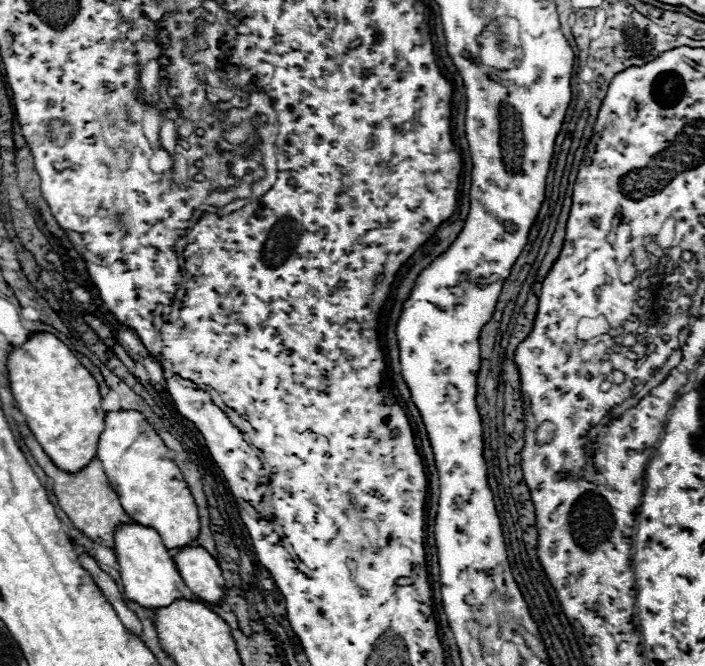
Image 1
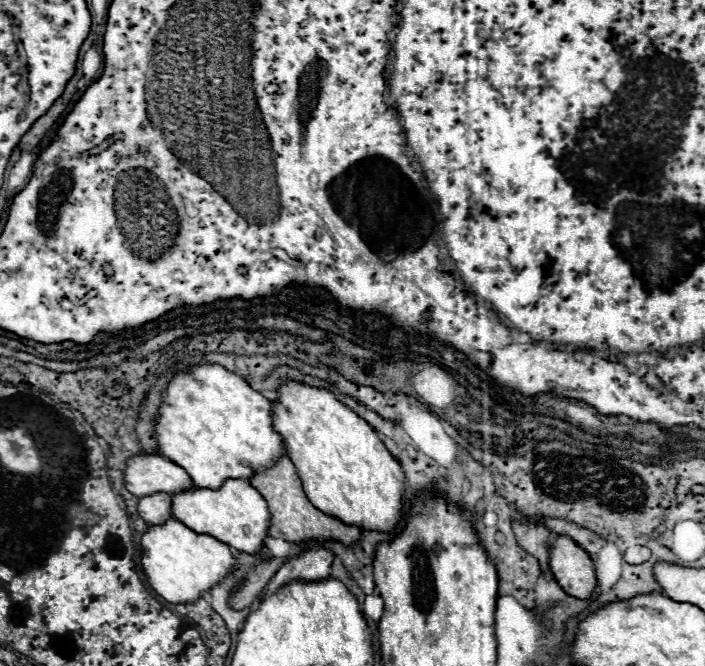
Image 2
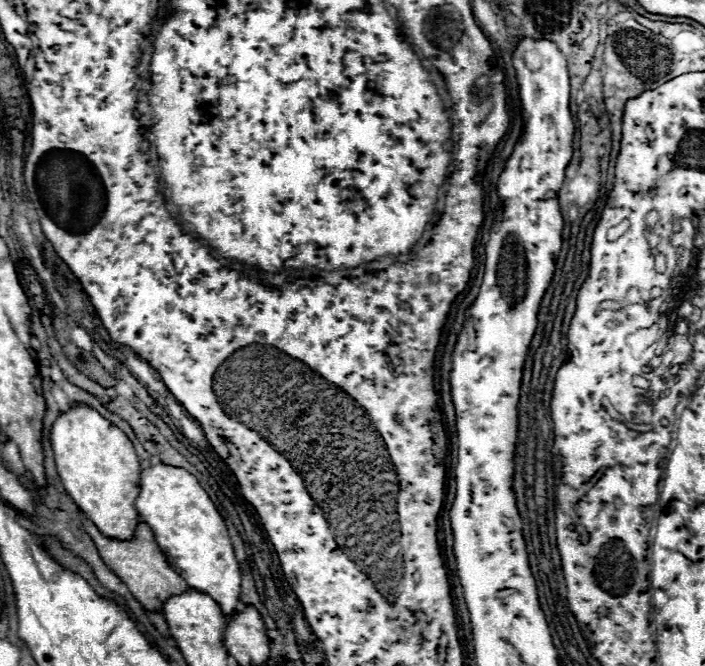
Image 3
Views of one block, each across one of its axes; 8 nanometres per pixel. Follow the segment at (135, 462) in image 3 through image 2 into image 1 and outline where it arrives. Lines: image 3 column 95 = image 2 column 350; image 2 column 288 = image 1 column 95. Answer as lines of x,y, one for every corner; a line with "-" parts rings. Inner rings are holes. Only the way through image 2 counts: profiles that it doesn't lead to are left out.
32,334
24,346
12,346
8,356
8,376
12,380
16,406
50,460
70,474
88,466
98,452
106,410
102,408
96,380
72,350
52,334

